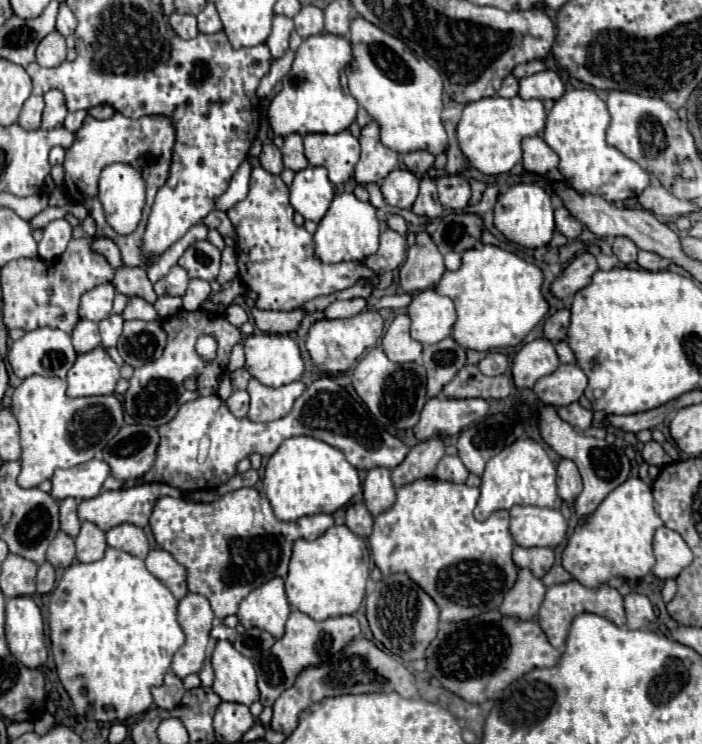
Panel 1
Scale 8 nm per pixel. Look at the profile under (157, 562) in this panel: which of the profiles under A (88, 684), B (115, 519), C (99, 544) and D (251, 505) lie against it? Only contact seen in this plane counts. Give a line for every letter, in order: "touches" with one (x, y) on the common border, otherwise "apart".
A: touches (159, 580)
B: apart
C: apart
D: touches (176, 562)

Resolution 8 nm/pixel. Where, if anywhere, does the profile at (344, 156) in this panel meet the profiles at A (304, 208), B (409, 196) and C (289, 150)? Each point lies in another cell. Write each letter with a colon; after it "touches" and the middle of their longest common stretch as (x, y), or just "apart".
A: touches (327, 173)
B: apart
C: touches (304, 151)

